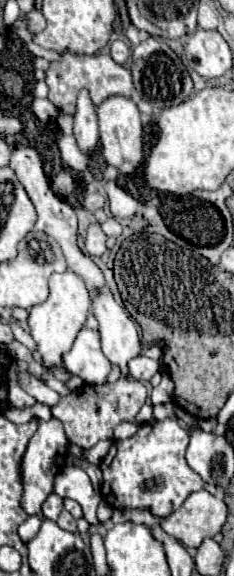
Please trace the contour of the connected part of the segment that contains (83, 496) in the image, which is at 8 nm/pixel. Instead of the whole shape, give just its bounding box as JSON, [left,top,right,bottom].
[54,465,102,525]

